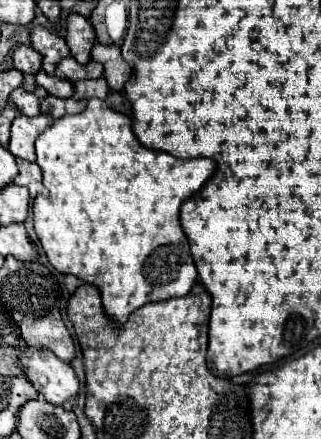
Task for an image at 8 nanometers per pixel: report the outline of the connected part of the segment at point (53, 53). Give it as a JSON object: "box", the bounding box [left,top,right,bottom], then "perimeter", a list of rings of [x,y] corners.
{"box":[30,26,70,74],"perimeter":[[[34,26],[34,28],[32,28],[32,32],[30,32],[30,44],[32,44],[32,48],[34,48],[36,52],[42,54],[42,58],[44,58],[42,68],[44,68],[46,74],[54,74],[56,64],[58,64],[62,58],[70,56],[70,50],[68,50],[64,38],[48,32],[48,30],[42,28],[42,26]]]}

